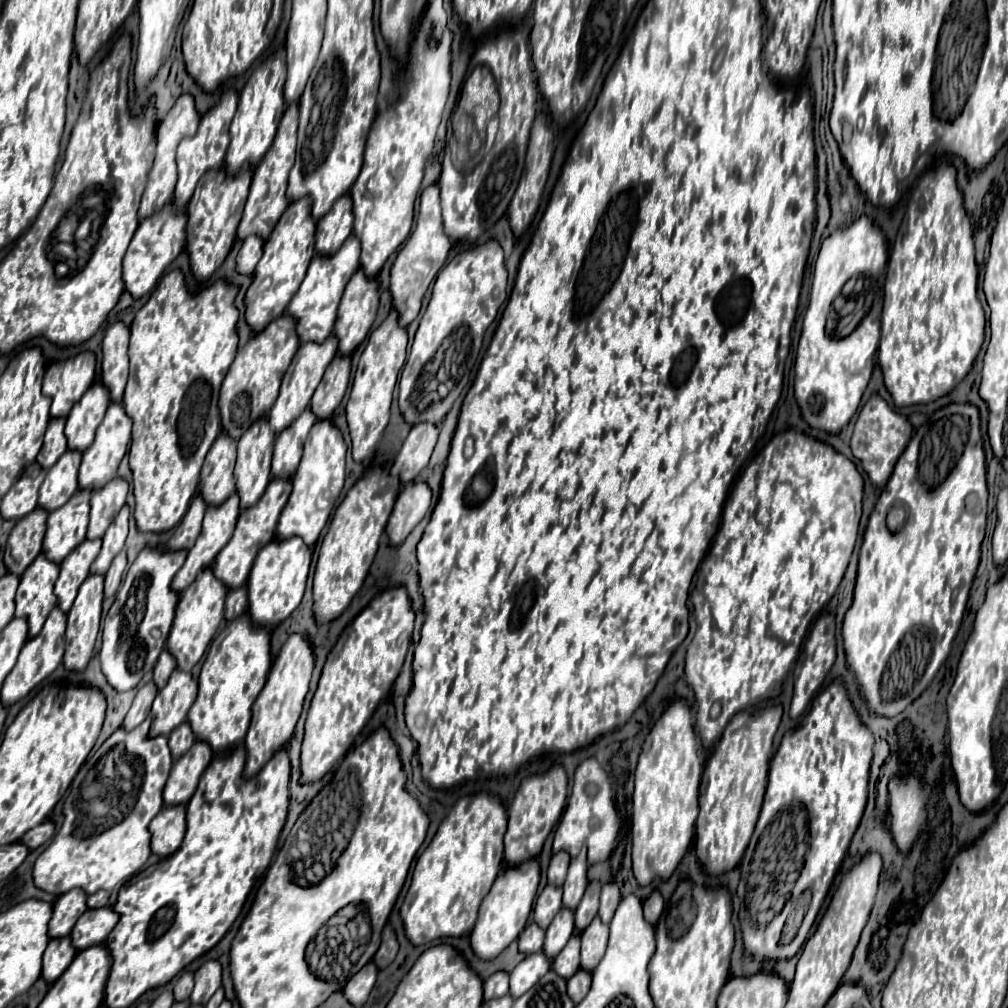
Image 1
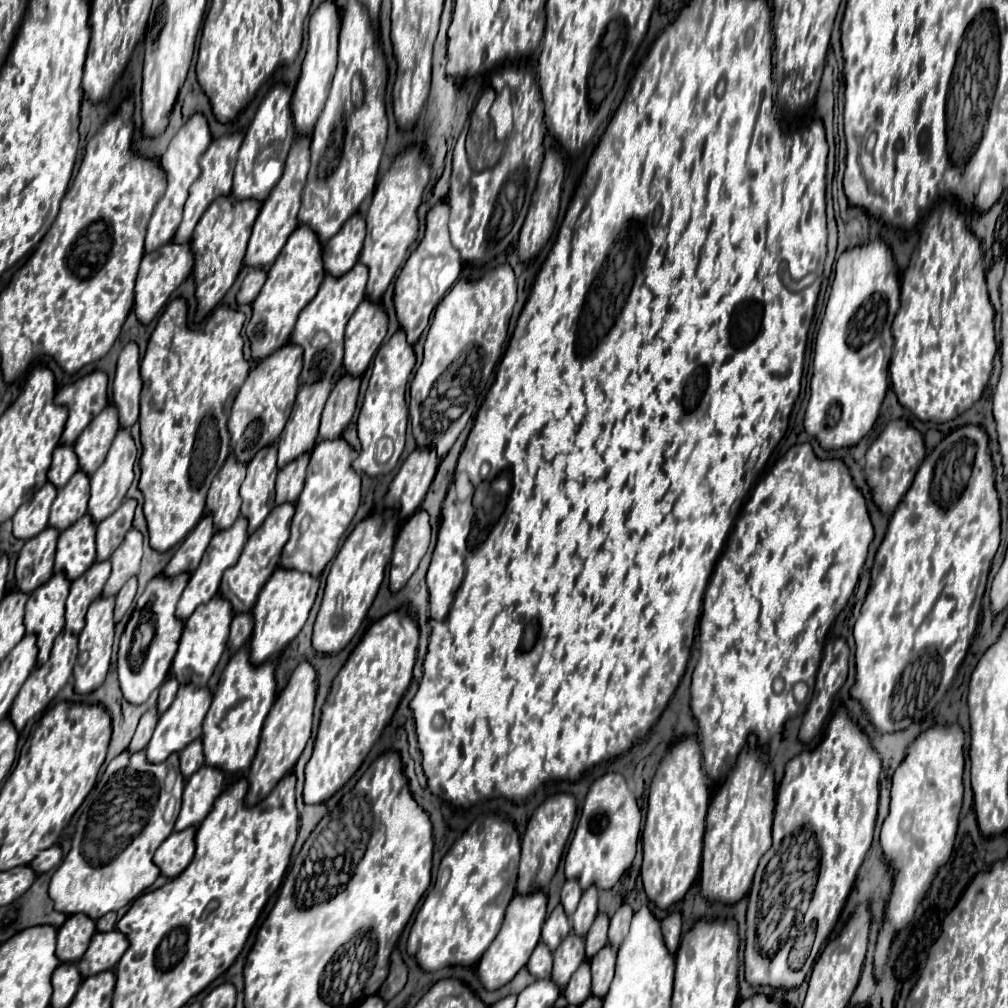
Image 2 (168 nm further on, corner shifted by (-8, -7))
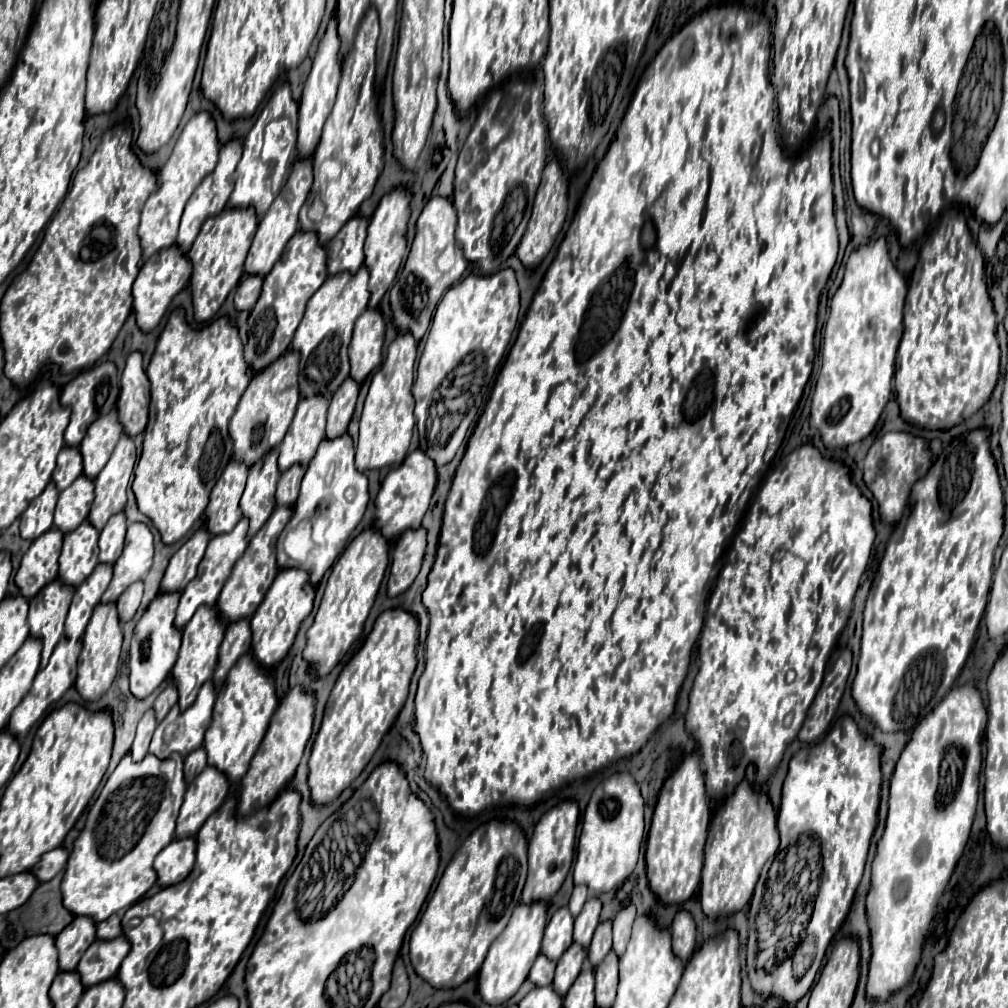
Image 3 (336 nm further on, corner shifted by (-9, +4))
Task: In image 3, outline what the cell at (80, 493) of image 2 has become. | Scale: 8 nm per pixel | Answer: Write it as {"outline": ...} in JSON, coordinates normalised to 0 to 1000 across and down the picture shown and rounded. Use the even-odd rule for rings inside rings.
{"outline":[[[79,471],[67,485],[60,489],[54,507],[54,521],[62,529],[69,529],[87,513],[91,497],[93,497],[93,477],[87,475],[85,471]]]}

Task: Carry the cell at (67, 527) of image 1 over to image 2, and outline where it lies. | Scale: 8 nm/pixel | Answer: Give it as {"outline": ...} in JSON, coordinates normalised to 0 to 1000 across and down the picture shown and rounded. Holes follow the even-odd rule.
{"outline":[[[88,510],[63,526],[57,540],[55,567],[63,567],[66,575],[76,575],[94,558],[94,520]]]}

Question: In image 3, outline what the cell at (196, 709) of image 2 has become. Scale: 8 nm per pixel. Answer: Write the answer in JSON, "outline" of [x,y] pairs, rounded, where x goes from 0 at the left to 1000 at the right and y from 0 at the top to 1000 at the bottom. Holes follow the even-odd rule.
{"outline":[[[204,676],[200,680],[194,695],[175,711],[175,715],[173,715],[175,727],[171,729],[171,733],[167,737],[165,737],[165,729],[163,729],[165,715],[157,717],[151,737],[149,737],[149,747],[155,749],[157,753],[165,753],[171,747],[179,747],[181,751],[185,751],[190,743],[198,741],[202,735],[202,725],[210,711],[212,693],[214,693],[214,682],[210,676]]]}

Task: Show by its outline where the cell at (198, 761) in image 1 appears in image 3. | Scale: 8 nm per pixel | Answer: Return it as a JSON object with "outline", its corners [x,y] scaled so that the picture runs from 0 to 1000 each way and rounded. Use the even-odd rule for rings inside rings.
{"outline":[[[204,761],[187,779],[179,809],[175,814],[175,830],[192,830],[202,814],[222,797],[226,789],[226,771],[216,763]]]}

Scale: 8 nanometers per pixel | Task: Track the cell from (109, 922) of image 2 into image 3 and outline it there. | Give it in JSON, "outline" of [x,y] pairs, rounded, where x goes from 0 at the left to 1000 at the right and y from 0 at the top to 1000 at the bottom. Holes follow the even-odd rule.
{"outline":[[[113,906],[113,908],[109,908],[107,912],[103,912],[103,914],[97,916],[95,930],[97,930],[97,932],[111,932],[111,930],[117,930],[119,926],[121,926],[119,910]]]}

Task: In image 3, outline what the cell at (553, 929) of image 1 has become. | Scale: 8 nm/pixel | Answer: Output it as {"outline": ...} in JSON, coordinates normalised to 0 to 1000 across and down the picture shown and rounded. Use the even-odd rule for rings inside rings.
{"outline":[[[567,936],[560,943],[560,947],[552,955],[552,967],[550,967],[552,985],[560,987],[565,981],[565,977],[569,975],[569,971],[573,969],[575,961],[577,961],[577,955],[579,955],[581,949],[583,949],[581,941],[577,938],[573,938],[573,936]]]}

